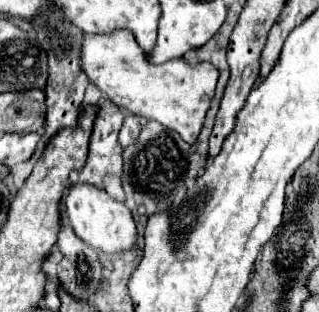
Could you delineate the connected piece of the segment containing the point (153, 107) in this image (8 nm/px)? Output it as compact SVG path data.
M114 30L102 36L84 34L80 68L110 102L126 108L134 116L158 120L162 126L178 132L188 144L194 144L202 130L218 80L218 70L208 62L190 66L186 60L178 58L160 66L150 64L132 32L126 30Z

